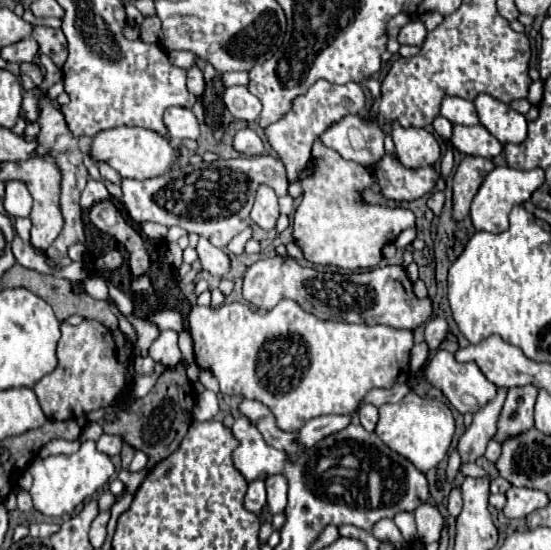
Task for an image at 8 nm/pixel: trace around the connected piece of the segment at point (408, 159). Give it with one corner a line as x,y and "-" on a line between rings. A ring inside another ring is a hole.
397,121
391,123
391,135
395,141
397,157
405,167
421,167
433,165
441,157
441,147
433,133
427,129
403,129

